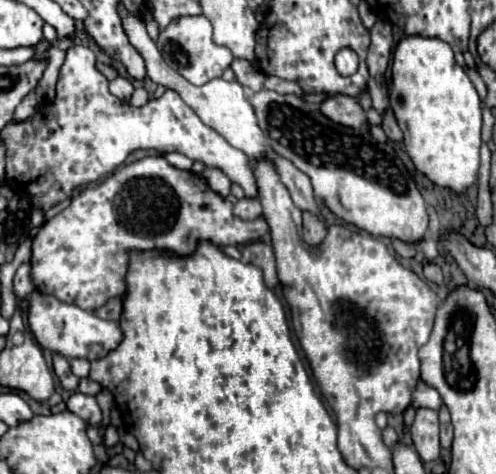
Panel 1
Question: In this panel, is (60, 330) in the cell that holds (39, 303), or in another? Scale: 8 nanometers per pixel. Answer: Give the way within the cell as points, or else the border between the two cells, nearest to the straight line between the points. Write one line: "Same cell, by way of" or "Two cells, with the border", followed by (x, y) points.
Same cell, by way of (55, 330)

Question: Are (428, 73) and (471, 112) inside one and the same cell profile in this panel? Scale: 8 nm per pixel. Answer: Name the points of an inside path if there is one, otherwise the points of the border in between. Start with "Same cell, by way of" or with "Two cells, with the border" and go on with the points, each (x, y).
Same cell, by way of (459, 97), (467, 112)

